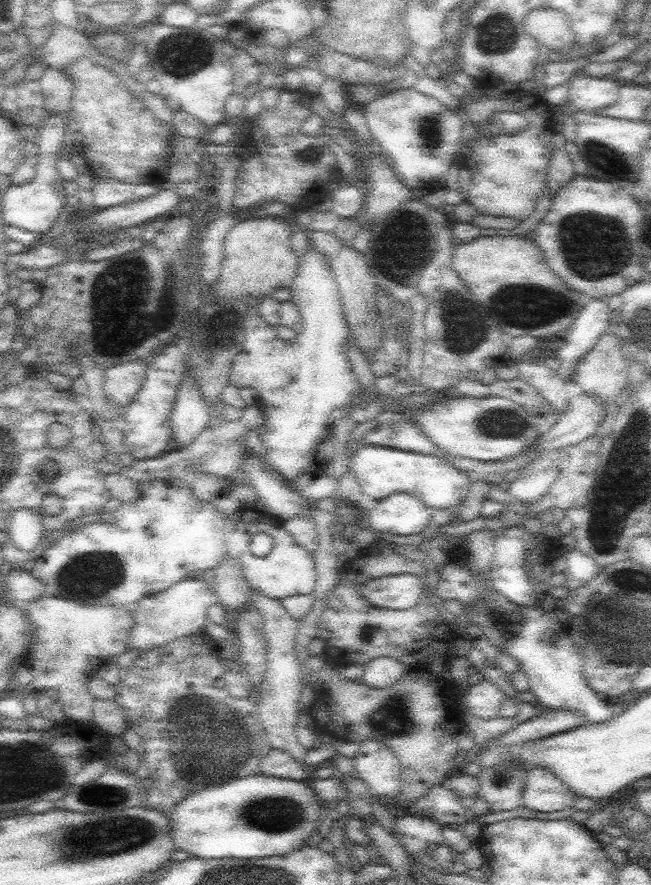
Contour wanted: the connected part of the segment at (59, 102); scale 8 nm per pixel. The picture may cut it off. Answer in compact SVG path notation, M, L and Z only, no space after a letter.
M47 67L39 79L45 98L47 114L68 114L73 95L73 80L58 69Z

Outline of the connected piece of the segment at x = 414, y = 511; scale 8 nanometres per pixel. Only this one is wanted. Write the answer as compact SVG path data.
M396 493L369 504L369 519L374 532L400 536L419 534L430 526L434 509L417 496Z

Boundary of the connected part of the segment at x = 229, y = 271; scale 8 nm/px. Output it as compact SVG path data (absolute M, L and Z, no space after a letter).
M261 214L258 220L240 220L225 236L224 258L214 292L224 300L243 300L247 296L264 298L278 288L291 288L297 275L299 258L293 251L291 238L295 226L281 222L276 216Z

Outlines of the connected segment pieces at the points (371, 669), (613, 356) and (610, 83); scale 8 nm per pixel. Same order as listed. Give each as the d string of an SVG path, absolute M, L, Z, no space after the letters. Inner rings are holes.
M380 657L363 665L364 674L360 681L371 688L386 688L394 684L406 674L410 668L392 657Z
M612 332L603 334L595 347L580 361L573 374L573 382L578 383L588 396L602 400L607 409L609 407L613 410L616 409L614 402L617 396L629 384L629 363L622 354L623 344L624 342L616 334L612 334Z
M584 74L570 80L567 98L579 111L602 111L604 107L610 107L617 101L623 84L611 76L592 78Z

